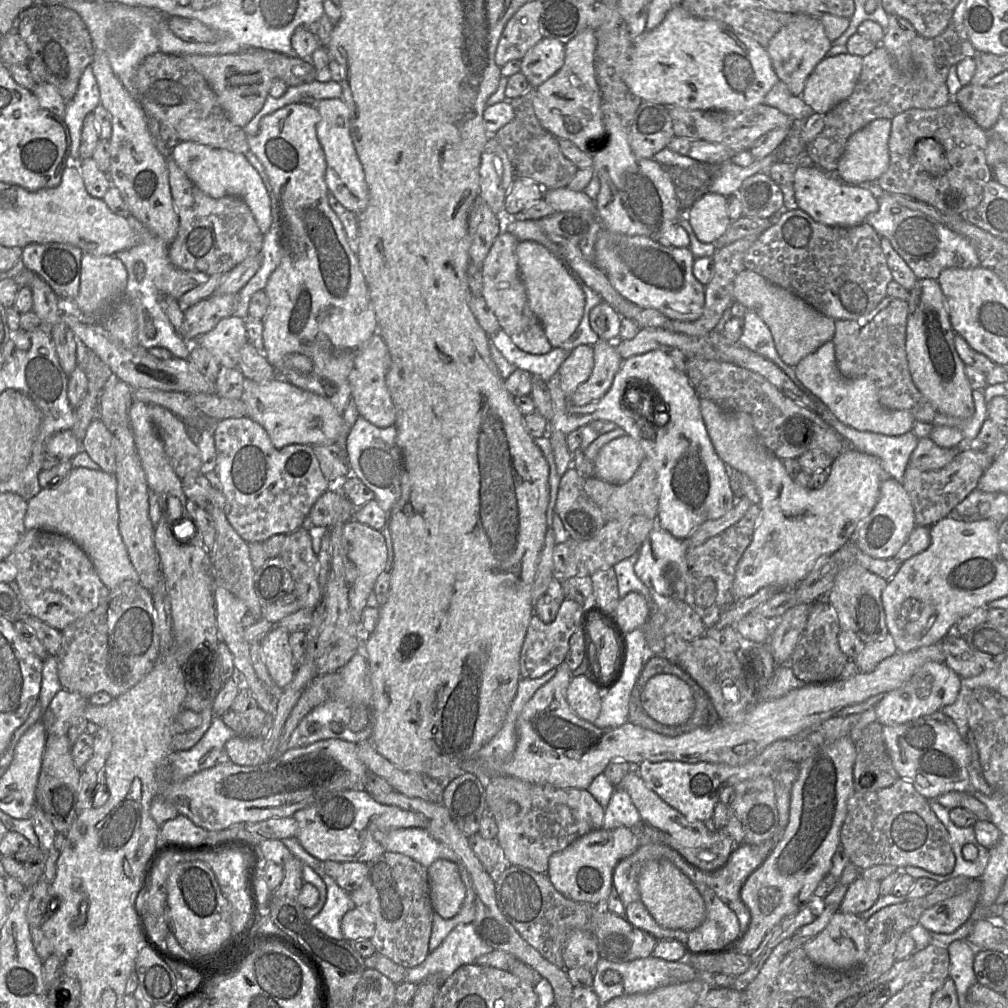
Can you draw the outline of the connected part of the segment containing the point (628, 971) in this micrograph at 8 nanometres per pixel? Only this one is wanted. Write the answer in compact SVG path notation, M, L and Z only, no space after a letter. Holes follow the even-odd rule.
M652 955L646 958L639 958L628 962L616 963L600 958L593 971L592 989L596 993L600 1006L605 1005L610 1000L624 994L647 993L662 986L679 984L694 980L698 972L692 967L688 960L666 961ZM607 970L618 972L622 978L621 983L615 985L606 985L602 981L602 975Z

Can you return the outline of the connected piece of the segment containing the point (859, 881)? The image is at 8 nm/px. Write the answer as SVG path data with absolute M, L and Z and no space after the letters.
M859 875L847 887L839 911L859 915L870 909L880 897L880 883L880 881L865 879Z

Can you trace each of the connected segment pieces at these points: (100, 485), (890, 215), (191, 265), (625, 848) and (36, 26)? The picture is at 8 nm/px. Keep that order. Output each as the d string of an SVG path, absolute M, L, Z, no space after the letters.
M73 468L57 487L42 489L28 501L24 518L26 530L41 529L74 541L88 555L103 584L113 591L124 581L137 581L118 528L117 479L101 469Z
M880 193L878 195L879 209L870 213L865 221L884 238L887 238L894 250L903 258L918 279L938 279L940 273L946 268L976 268L981 266L980 260L972 244L960 234L948 229L932 217L921 211L909 209L898 203L894 194Z
M172 155L167 158L171 195L179 216L179 229L169 245L170 262L177 268L191 272L205 272L209 276L226 274L245 259L261 255L264 235L261 233L254 215L245 201L233 195L212 198L202 192L177 165Z
M628 827L592 831L552 854L546 875L555 889L566 898L593 905L605 905L612 891L613 871L617 864L640 846L636 833Z
M36 3L20 13L15 31L25 41L32 60L44 68L47 82L59 91L66 103L71 100L84 70L91 65L95 55L92 39L80 16L61 5Z

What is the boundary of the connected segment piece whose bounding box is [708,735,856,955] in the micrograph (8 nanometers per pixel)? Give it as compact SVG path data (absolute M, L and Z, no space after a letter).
M848 735L826 742L813 755L799 763L799 775L791 788L790 817L784 835L762 865L746 879L740 890L740 898L751 913L750 928L732 947L708 955L730 952L750 955L776 924L784 917L796 913L811 900L819 883L829 874L832 857L841 844L840 830L847 814L848 801L855 793L853 783L855 759L855 743Z

